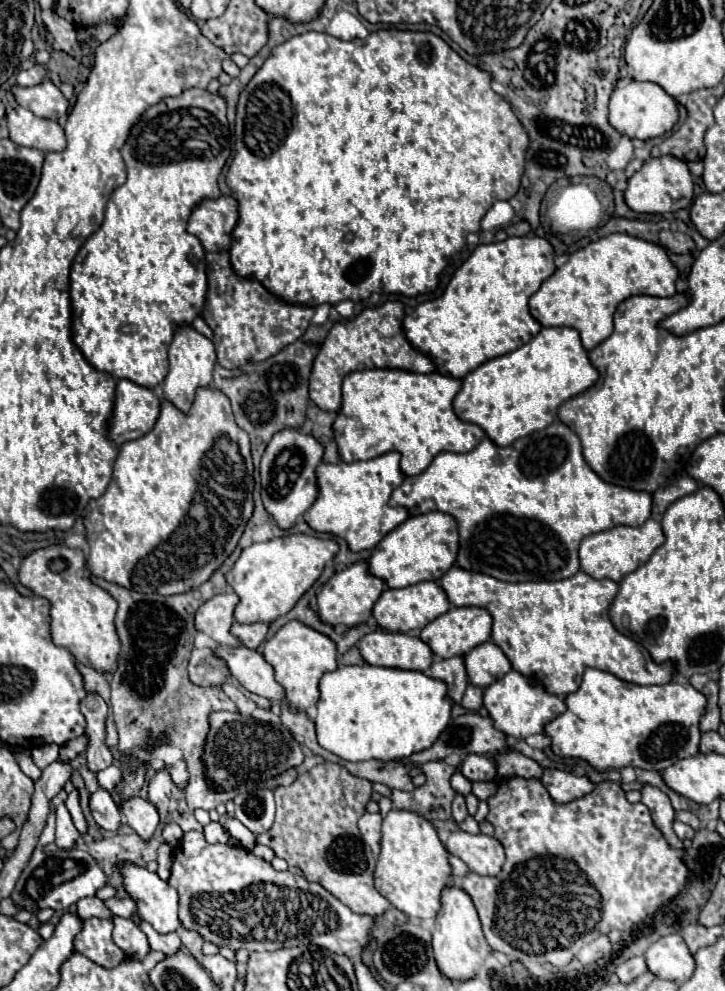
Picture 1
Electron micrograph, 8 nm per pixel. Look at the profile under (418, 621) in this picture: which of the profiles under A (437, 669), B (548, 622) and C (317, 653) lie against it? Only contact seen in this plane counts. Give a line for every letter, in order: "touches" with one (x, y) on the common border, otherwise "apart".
A: apart
B: touches (445, 593)
C: apart

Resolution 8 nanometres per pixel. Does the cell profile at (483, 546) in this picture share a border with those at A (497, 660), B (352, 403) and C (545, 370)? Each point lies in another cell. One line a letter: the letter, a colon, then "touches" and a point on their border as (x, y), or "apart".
A: apart
B: touches (448, 451)
C: touches (518, 438)

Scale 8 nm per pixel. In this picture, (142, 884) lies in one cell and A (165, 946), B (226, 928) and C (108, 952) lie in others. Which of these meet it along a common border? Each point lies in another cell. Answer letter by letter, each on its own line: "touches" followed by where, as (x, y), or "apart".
A: touches (151, 924)
B: touches (177, 902)
C: apart

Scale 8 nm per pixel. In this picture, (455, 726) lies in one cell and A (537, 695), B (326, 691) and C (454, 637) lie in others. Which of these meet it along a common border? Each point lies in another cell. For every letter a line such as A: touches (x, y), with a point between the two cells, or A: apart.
A: touches (495, 727)
B: touches (430, 746)
C: apart

